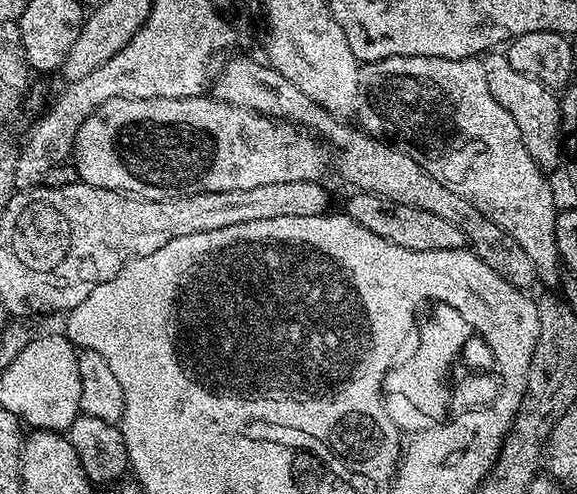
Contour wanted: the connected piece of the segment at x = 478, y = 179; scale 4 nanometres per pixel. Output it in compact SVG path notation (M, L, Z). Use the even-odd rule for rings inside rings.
M393 55L365 64L358 72L356 119L359 119L361 130L408 153L408 157L436 177L440 185L452 189L452 193L460 193L460 197L467 199L480 214L488 217L488 221L500 225L500 229L504 229L504 233L508 233L512 241L532 257L539 284L543 283L546 289L559 286L560 256L554 243L554 223L559 212L554 211L554 191L542 168L532 161L528 149L524 149L516 122L489 93L481 58Z

